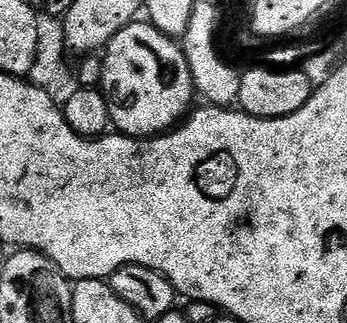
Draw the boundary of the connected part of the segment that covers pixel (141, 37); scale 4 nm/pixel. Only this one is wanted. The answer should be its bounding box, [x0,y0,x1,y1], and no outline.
[102,21,197,139]

